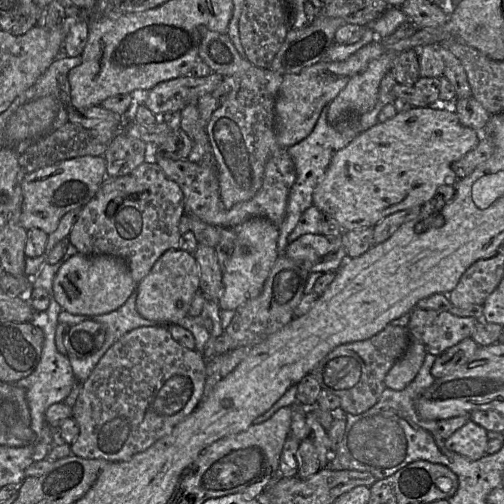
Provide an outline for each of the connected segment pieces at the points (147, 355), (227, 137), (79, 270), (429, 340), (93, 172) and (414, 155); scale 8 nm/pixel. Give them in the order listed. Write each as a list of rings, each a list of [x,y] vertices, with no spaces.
[[[165,325],[140,327],[124,334],[113,343],[96,364],[87,380],[82,384],[80,394],[72,407],[72,418],[76,420],[80,430],[78,437],[70,445],[72,454],[85,459],[105,459],[113,462],[129,460],[135,454],[148,449],[157,440],[168,435],[203,399],[204,385],[207,378],[206,362],[207,359],[200,352],[190,350],[175,341]]]
[[[200,26],[198,30],[201,35],[198,48],[199,59],[205,62],[212,72],[232,80],[231,92],[226,101],[215,109],[207,125],[208,139],[219,180],[220,197],[224,207],[230,209],[237,203],[252,199],[258,193],[262,187],[268,160],[282,148],[275,134],[275,103],[283,76],[269,69],[258,68],[246,58],[241,57],[227,33],[211,31],[204,26]]]
[[[77,253],[65,261],[53,280],[56,301],[65,310],[75,315],[106,314],[121,307],[136,290],[127,264],[111,255],[85,255]]]
[[[414,308],[407,326],[411,339],[422,343],[427,353],[440,355],[466,338],[472,338],[479,320],[458,317],[449,311]]]
[[[79,156],[26,174],[22,181],[21,225],[26,230],[39,228],[49,235],[67,212],[81,209],[93,198],[105,178],[103,156]]]
[[[441,104],[412,107],[398,112],[393,118],[371,127],[359,134],[347,147],[333,156],[330,165],[313,192],[313,205],[323,214],[334,218],[343,231],[376,226],[385,217],[414,206],[423,206],[436,194],[449,196],[458,179],[453,164],[473,150],[481,140],[482,133],[463,126],[451,106]]]

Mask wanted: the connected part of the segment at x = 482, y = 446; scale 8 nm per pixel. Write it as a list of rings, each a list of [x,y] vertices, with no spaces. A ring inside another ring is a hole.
[[[469,421],[445,440],[445,446],[452,452],[476,461],[487,455],[488,441],[487,430]]]

